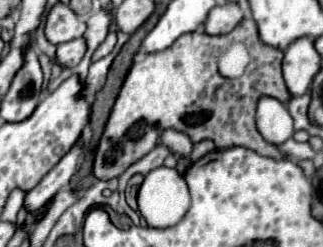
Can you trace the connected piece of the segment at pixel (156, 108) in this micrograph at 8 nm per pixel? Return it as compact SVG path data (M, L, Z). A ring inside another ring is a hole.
M243 19L229 35L181 35L165 51L149 53L137 59L121 85L97 145L93 175L101 181L123 175L129 165L139 161L159 143L161 133L169 127L189 135L193 143L213 139L219 149L241 145L259 155L281 159L283 153L275 145L267 143L255 127L255 107L259 97L271 95L283 103L291 97L281 77L281 59L283 51L261 43L253 19ZM233 43L243 43L247 51L251 51L251 63L239 79L225 79L219 73L217 61L219 55Z

